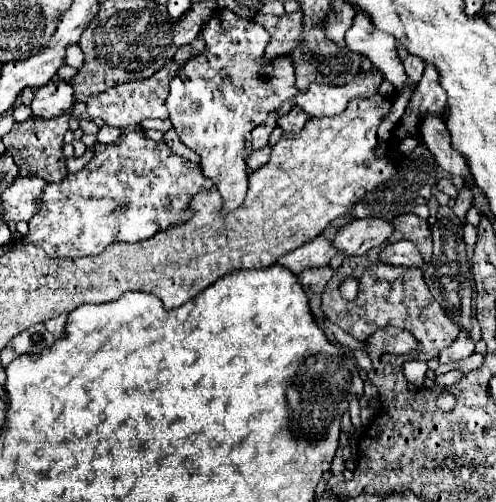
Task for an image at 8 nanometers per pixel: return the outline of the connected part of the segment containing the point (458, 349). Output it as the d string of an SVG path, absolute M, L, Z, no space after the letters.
M459 331L455 343L451 343L451 347L447 347L447 349L443 349L443 351L439 353L439 361L441 361L441 363L461 361L461 359L469 357L469 355L473 353L473 349L475 349L475 345L473 345L469 333L467 333L467 331Z

